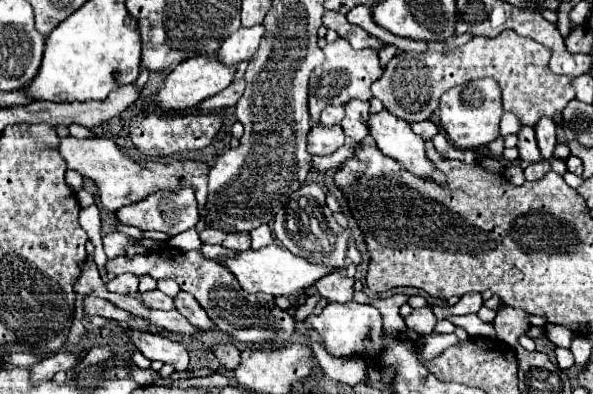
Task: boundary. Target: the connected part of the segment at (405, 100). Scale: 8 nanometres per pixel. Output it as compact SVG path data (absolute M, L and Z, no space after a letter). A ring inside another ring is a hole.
M506 29L498 37L474 37L466 45L450 51L444 51L444 45L428 45L422 53L396 53L384 67L382 77L372 83L372 95L380 99L392 115L408 123L418 123L438 113L440 97L454 85L464 85L478 77L494 77L502 89L504 111L518 115L524 125L536 125L544 115L554 117L562 113L566 103L576 97L572 79L554 75L548 67L548 59L550 51L544 45Z

